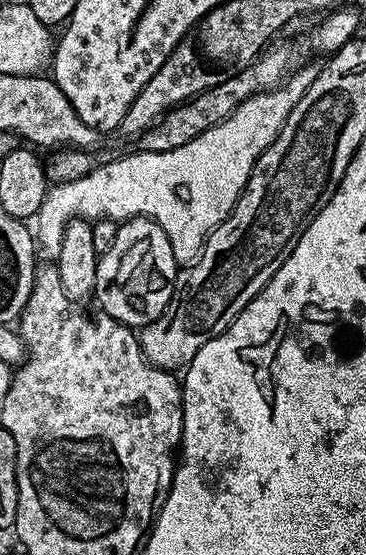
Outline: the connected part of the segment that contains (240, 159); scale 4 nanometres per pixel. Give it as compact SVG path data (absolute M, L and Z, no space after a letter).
M311 67L296 70L284 84L271 92L255 93L251 98L245 99L225 120L197 135L184 146L160 153L133 151L128 157L119 157L116 161L105 162L104 165L103 162L96 164L95 169L83 177L52 184L37 214L37 245L42 256L44 253L47 256L44 258L54 259L58 255L61 235L68 221L86 219L94 223L100 217L108 217L111 221L122 223L131 217L148 217L161 227L161 231L165 231L169 247L173 247L176 262L194 262L208 235L231 214L235 200L242 195L257 159L273 143L273 139L277 139L285 119L289 119L289 111L293 111L301 95L305 95L315 74L316 70Z

